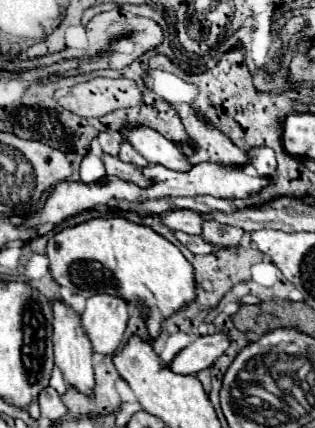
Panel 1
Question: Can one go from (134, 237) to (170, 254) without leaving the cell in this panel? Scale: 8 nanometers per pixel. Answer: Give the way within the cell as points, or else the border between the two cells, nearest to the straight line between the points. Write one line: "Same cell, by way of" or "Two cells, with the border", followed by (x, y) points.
Same cell, by way of (150, 248)

